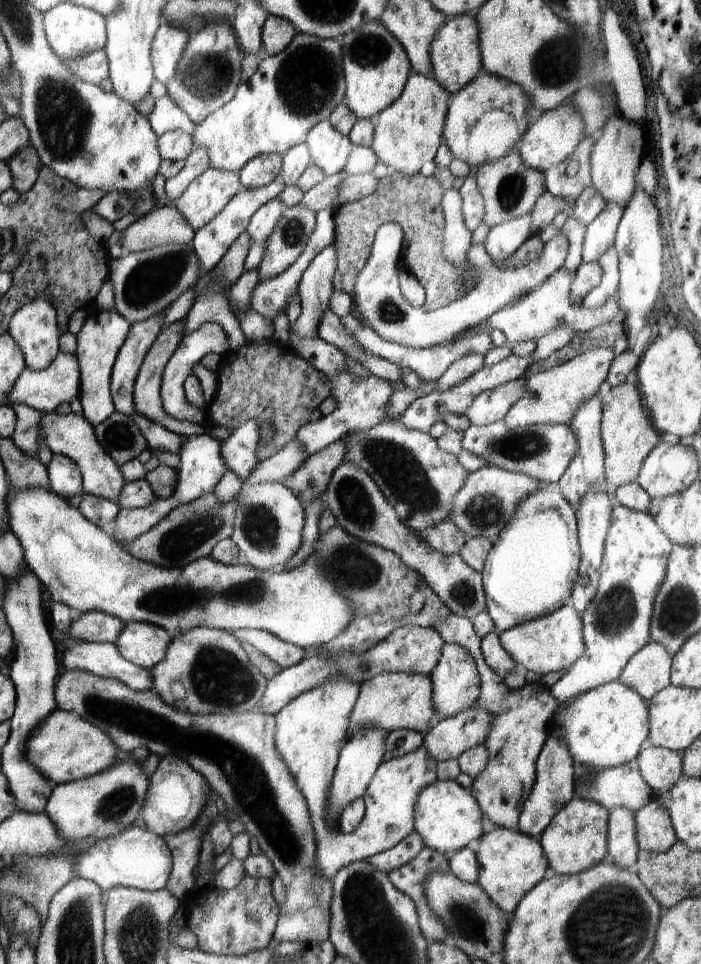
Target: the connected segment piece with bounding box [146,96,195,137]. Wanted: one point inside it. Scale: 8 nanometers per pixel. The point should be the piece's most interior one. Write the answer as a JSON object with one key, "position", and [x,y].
{"position":[165,116]}

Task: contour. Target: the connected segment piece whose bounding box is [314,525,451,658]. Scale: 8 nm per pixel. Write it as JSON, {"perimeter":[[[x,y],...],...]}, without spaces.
{"perimeter":[[[338,525],[332,526],[330,532],[320,536],[314,554],[318,558],[318,566],[326,574],[326,580],[330,580],[354,608],[354,618],[348,628],[334,640],[326,642],[321,649],[317,649],[315,654],[324,658],[332,658],[342,652],[363,654],[388,638],[394,629],[403,626],[435,629],[436,624],[444,622],[450,616],[451,611],[430,590],[426,580],[399,560],[397,554],[358,540]]]}

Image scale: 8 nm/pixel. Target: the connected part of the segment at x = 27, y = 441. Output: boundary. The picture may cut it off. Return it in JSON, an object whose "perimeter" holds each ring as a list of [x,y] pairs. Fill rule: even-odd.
{"perimeter":[[[14,404],[11,406],[16,415],[15,429],[12,434],[12,442],[15,442],[20,450],[30,456],[38,458],[38,437],[41,435],[40,420],[42,413],[26,404]]]}

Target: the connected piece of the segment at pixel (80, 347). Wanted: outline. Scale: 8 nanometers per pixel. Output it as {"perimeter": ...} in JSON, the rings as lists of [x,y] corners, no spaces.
{"perimeter":[[[101,310],[90,315],[84,321],[82,330],[76,335],[77,349],[76,360],[79,362],[80,378],[80,403],[82,405],[82,416],[93,426],[104,422],[116,407],[111,394],[111,374],[113,366],[122,343],[129,333],[131,324],[114,310]]]}

